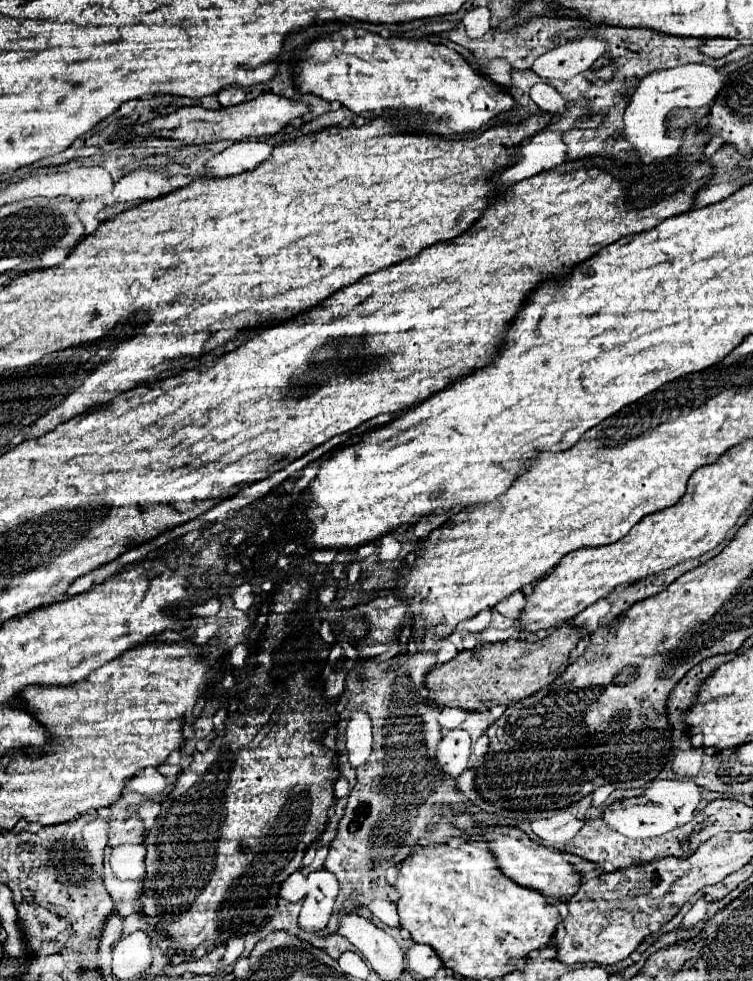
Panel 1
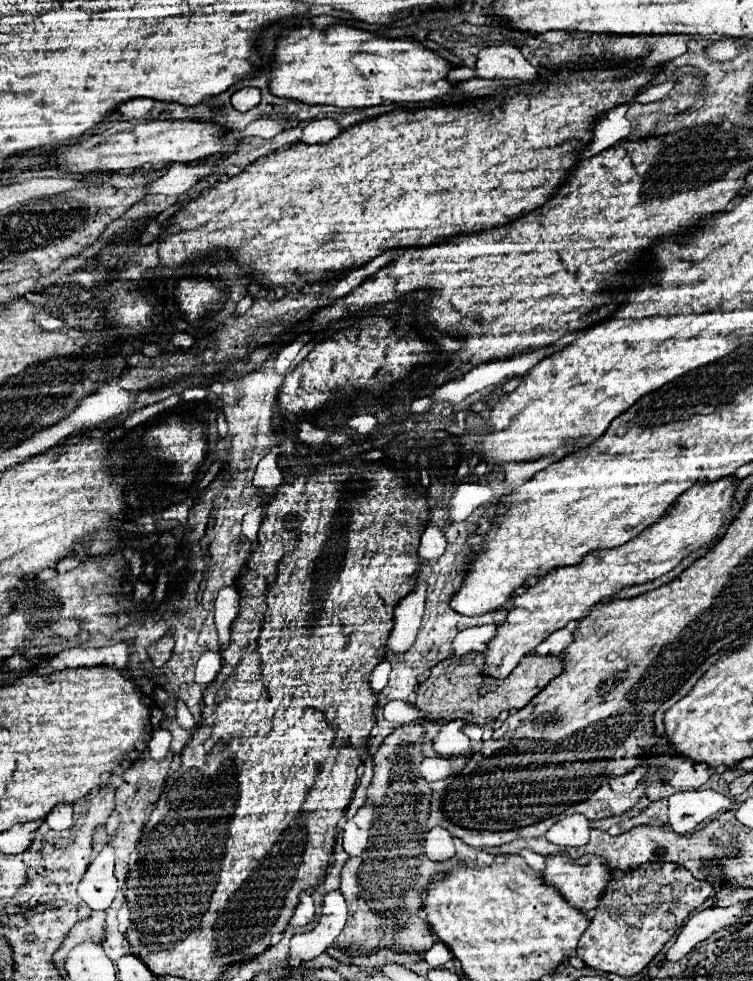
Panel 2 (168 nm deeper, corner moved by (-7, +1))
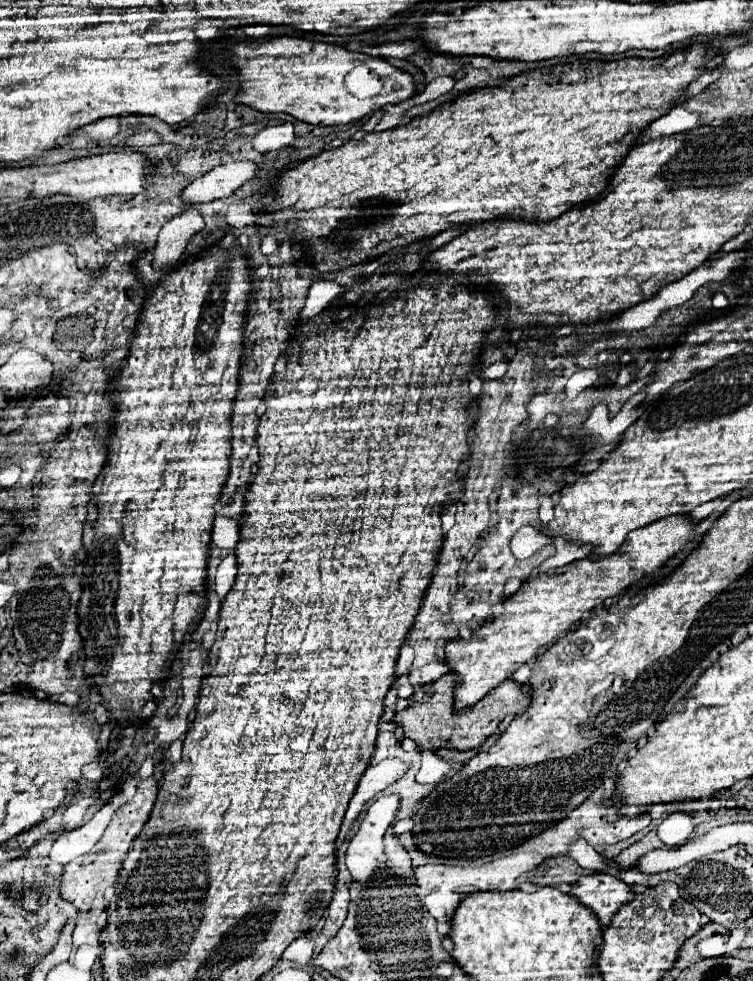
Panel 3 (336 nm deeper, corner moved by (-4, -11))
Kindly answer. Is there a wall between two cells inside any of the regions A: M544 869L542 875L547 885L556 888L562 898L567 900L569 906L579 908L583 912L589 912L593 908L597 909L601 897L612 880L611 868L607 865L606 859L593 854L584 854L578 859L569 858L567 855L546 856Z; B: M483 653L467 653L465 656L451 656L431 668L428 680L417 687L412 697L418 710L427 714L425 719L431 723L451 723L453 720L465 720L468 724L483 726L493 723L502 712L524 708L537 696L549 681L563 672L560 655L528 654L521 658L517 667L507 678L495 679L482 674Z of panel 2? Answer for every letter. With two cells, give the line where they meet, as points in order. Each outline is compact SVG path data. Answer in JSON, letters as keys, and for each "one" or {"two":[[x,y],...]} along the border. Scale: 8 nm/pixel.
{"A":"one","B":"one"}

